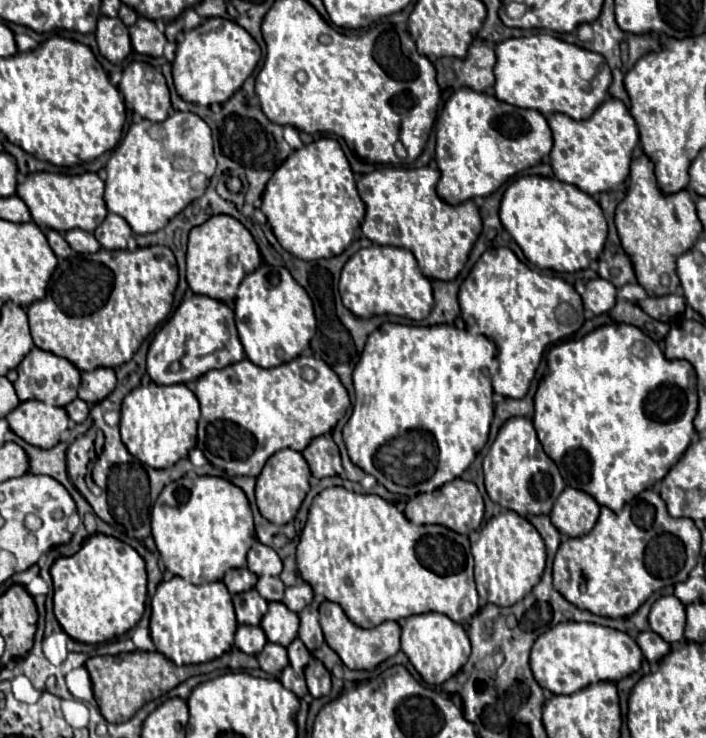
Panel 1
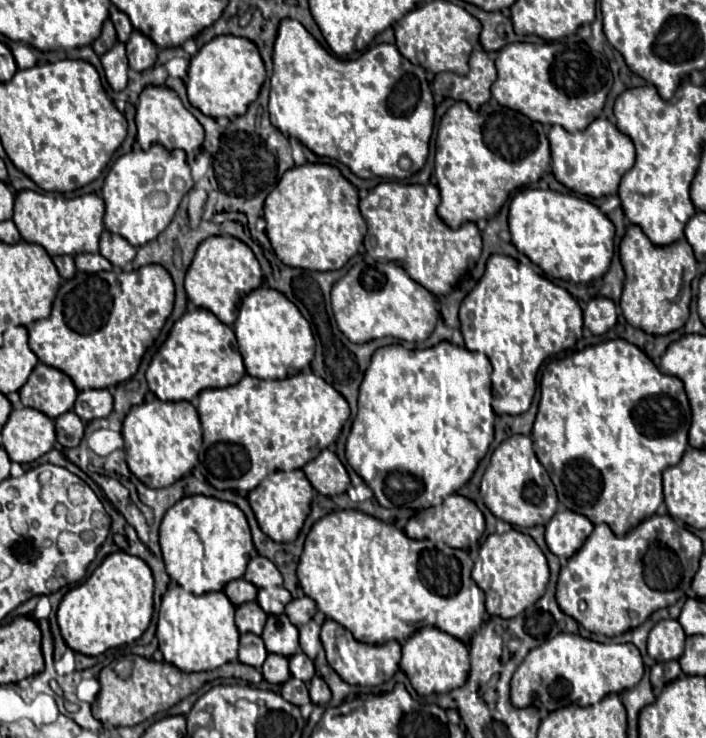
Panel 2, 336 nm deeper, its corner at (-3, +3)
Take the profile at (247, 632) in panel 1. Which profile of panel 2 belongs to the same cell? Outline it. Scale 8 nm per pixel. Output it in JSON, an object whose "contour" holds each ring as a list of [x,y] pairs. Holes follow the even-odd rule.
{"contour":[[[241,634],[239,640],[239,660],[243,664],[261,668],[267,658],[267,648],[263,646],[263,638],[257,634]]]}

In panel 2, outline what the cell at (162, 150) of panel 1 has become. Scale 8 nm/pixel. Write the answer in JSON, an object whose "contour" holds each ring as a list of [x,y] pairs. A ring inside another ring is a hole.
{"contour":[[[153,146],[151,150],[141,150],[135,148],[127,154],[123,154],[121,158],[117,158],[113,162],[113,166],[109,168],[107,176],[105,176],[105,184],[103,184],[103,200],[105,200],[105,228],[109,232],[121,234],[123,238],[127,238],[135,248],[155,240],[173,220],[179,202],[183,200],[183,196],[193,188],[193,178],[191,178],[191,166],[187,160],[187,154],[183,150],[171,150],[167,152],[165,148]]]}

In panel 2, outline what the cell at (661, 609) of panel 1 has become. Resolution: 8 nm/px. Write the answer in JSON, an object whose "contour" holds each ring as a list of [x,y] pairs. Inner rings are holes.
{"contour":[[[659,620],[649,632],[647,652],[653,660],[677,660],[683,654],[685,632],[677,620]]]}

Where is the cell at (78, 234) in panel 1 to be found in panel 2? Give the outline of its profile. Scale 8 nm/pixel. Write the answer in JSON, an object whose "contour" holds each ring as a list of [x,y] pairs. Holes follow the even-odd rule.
{"contour":[[[75,254],[75,266],[81,272],[99,272],[99,270],[111,270],[111,262],[97,254]]]}

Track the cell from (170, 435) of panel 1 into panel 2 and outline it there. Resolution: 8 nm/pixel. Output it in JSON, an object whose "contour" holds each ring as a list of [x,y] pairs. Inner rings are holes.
{"contour":[[[159,398],[133,406],[125,420],[123,430],[125,454],[129,470],[151,488],[171,486],[179,478],[187,476],[197,464],[197,452],[201,446],[201,422],[191,402],[163,402]]]}

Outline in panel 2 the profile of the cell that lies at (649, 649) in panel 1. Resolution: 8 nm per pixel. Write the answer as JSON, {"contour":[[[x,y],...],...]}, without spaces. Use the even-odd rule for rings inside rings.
{"contour":[[[677,660],[655,662],[651,668],[651,684],[655,692],[659,692],[667,682],[671,682],[671,678],[677,678],[679,674],[681,674],[681,666]]]}

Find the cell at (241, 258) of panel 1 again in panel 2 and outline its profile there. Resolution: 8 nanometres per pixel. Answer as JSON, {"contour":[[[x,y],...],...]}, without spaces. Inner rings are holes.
{"contour":[[[209,236],[195,252],[195,258],[185,276],[187,296],[195,306],[213,312],[223,324],[233,324],[239,314],[239,302],[255,290],[263,280],[261,266],[251,248],[233,236]]]}

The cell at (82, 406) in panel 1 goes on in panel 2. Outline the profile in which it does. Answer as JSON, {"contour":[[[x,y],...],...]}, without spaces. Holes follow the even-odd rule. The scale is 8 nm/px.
{"contour":[[[65,412],[63,416],[55,418],[55,430],[57,430],[57,440],[67,446],[67,448],[73,448],[81,442],[83,438],[83,432],[85,432],[85,422],[73,412]]]}

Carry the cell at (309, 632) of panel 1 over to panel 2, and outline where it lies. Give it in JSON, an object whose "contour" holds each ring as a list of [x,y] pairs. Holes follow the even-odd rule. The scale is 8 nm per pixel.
{"contour":[[[309,620],[307,624],[299,626],[299,642],[309,658],[317,656],[317,652],[321,650],[321,638],[319,638],[319,624],[315,620]]]}

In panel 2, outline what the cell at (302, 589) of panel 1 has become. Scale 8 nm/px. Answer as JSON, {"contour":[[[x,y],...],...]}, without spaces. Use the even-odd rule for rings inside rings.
{"contour":[[[303,596],[303,598],[295,598],[287,604],[287,616],[291,618],[291,622],[295,622],[295,626],[301,626],[305,622],[309,622],[315,612],[317,612],[317,604],[309,598],[309,596]]]}

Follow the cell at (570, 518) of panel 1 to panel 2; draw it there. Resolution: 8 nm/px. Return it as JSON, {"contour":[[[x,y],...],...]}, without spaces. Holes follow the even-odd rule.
{"contour":[[[559,510],[545,528],[545,542],[555,556],[569,558],[581,548],[591,530],[593,524],[587,516],[573,510]]]}

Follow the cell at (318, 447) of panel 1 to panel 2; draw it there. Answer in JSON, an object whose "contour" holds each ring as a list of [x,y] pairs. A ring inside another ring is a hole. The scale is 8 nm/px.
{"contour":[[[327,448],[321,450],[319,456],[315,456],[311,462],[307,462],[303,466],[303,472],[307,474],[311,486],[325,496],[343,494],[351,484],[345,466],[337,458],[337,454]]]}

